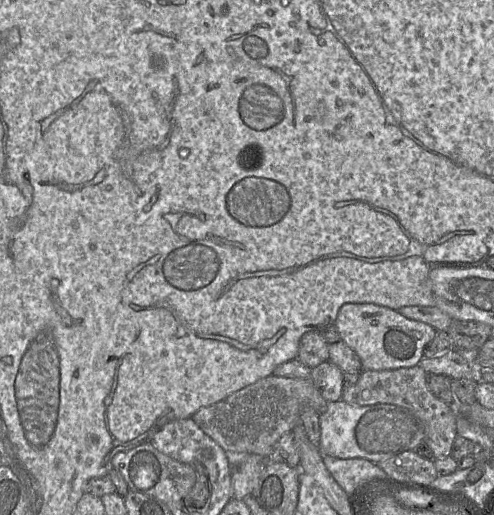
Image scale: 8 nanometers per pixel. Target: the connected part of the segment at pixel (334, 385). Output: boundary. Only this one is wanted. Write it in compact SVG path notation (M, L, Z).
M330 361L311 369L310 379L327 402L339 401L344 390L343 371Z

